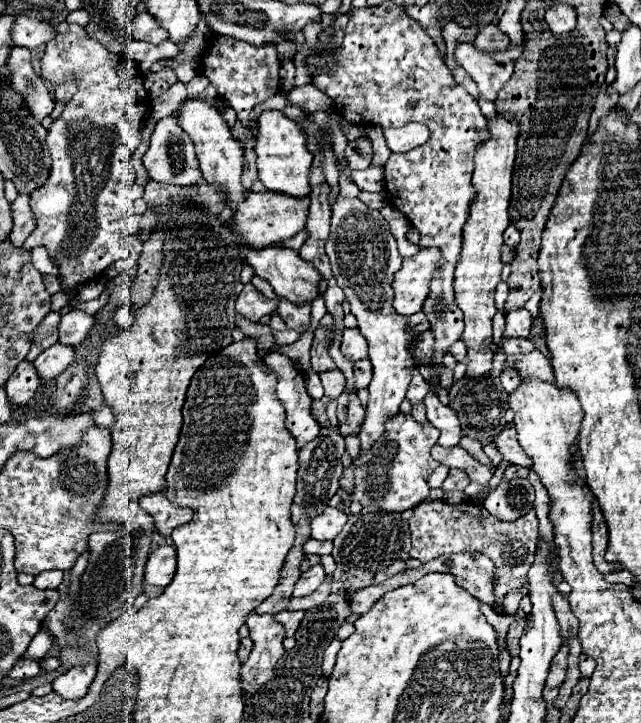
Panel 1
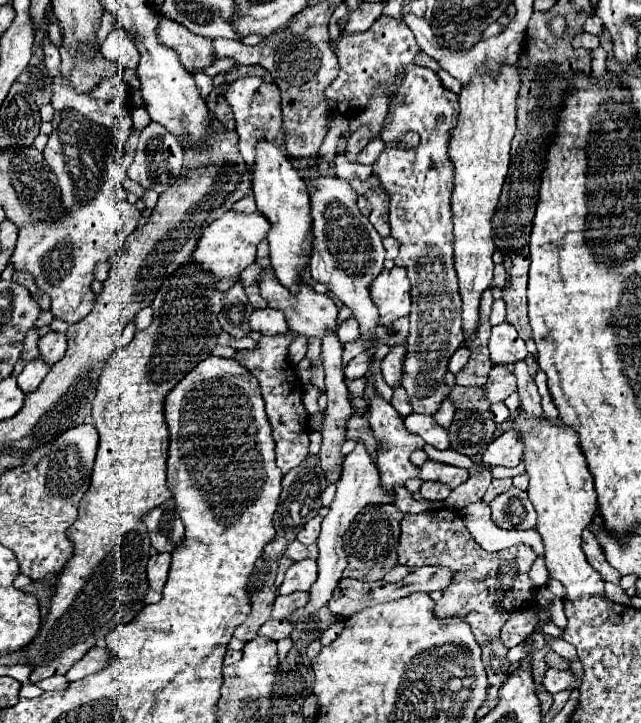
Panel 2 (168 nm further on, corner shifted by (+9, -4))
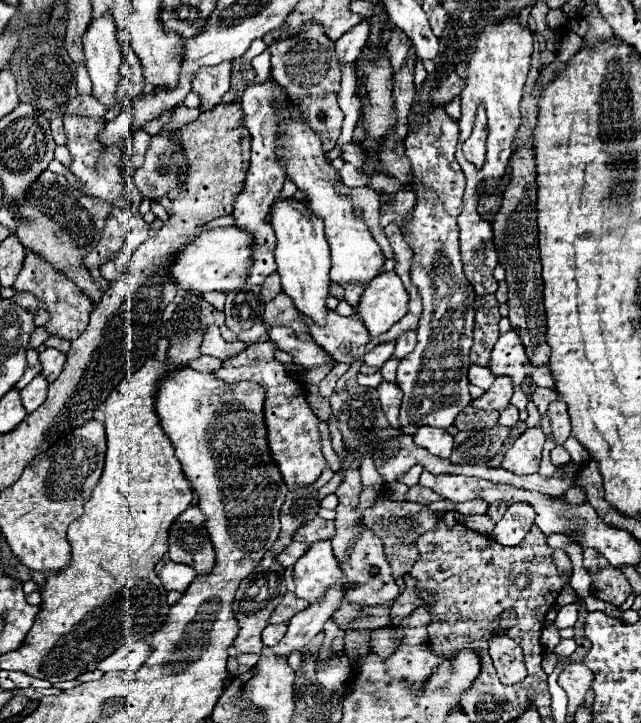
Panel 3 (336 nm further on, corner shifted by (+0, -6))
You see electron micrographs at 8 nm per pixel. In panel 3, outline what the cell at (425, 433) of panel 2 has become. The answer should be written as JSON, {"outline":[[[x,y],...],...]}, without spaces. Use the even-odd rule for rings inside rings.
{"outline":[[[422,425],[416,435],[414,435],[416,445],[428,449],[432,455],[448,459],[452,453],[452,435],[446,429],[436,429],[436,427],[428,427]]]}

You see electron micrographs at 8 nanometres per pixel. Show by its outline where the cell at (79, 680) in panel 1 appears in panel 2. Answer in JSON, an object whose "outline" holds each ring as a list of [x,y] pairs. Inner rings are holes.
{"outline":[[[93,647],[83,659],[79,659],[67,673],[69,681],[79,681],[81,677],[87,677],[91,673],[101,671],[111,663],[111,651],[107,647]]]}

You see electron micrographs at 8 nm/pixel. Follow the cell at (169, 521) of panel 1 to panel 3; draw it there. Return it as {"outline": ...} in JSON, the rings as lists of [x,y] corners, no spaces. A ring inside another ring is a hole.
{"outline":[[[190,505],[176,517],[168,531],[168,555],[172,561],[192,565],[198,575],[208,573],[214,565],[214,549],[208,533],[204,533],[204,515],[198,507]]]}

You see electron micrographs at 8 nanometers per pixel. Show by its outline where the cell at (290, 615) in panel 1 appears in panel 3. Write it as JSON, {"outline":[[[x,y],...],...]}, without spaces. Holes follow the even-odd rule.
{"outline":[[[280,623],[280,625],[268,625],[268,629],[264,629],[262,633],[262,641],[264,645],[268,647],[274,647],[286,633],[286,623]]]}

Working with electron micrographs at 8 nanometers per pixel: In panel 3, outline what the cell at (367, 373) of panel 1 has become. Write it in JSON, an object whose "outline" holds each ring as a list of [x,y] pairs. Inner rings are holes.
{"outline":[[[392,341],[392,343],[382,343],[382,345],[378,345],[376,349],[372,349],[372,351],[364,357],[364,363],[370,365],[370,367],[380,369],[380,367],[392,357],[392,353],[394,353],[394,341]]]}

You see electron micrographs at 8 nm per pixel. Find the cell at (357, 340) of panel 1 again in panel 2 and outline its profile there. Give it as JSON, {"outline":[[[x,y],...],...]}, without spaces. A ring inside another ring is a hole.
{"outline":[[[353,315],[341,323],[339,331],[337,331],[337,337],[341,343],[349,343],[349,341],[355,341],[359,337],[359,321],[353,319]]]}

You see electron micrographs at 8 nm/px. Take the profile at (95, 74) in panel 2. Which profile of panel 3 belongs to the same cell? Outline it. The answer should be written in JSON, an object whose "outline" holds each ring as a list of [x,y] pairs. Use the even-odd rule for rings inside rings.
{"outline":[[[78,95],[78,97],[74,97],[74,99],[70,101],[66,113],[102,119],[102,117],[106,115],[106,111],[108,111],[108,107],[102,105],[94,95]]]}

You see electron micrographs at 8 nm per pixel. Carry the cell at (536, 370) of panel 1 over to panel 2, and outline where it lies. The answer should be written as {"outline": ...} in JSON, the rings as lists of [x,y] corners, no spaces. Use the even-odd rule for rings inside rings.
{"outline":[[[495,365],[485,383],[485,399],[489,403],[505,401],[513,391],[517,391],[515,375],[505,365]]]}

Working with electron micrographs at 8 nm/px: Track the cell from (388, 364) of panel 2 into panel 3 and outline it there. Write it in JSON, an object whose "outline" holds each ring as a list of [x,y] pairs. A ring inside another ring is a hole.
{"outline":[[[412,331],[412,333],[402,333],[400,339],[396,339],[394,357],[396,357],[396,359],[404,359],[408,353],[412,353],[414,347],[416,347],[416,331]]]}

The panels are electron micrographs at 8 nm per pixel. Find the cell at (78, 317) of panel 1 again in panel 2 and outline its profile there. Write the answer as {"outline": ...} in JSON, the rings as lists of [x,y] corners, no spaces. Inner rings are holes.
{"outline":[[[49,331],[45,337],[39,339],[39,357],[49,365],[57,363],[65,355],[65,351],[67,351],[67,339],[63,333]]]}

